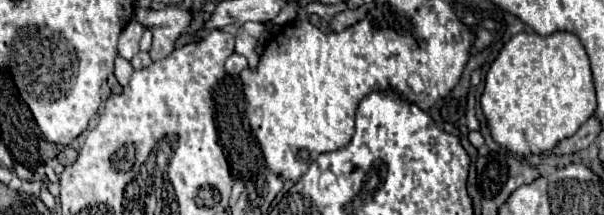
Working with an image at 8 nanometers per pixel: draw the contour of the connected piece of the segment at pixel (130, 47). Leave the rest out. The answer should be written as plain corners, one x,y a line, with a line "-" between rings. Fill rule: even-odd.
129,22
125,26
125,30
121,32
119,36
119,54
125,58
125,60
131,60
135,56
135,52
139,52
139,40
141,40
141,34
143,34
143,26
137,24
137,22

